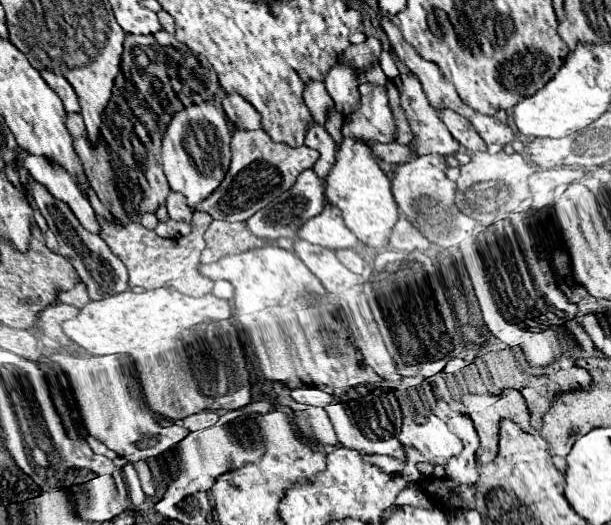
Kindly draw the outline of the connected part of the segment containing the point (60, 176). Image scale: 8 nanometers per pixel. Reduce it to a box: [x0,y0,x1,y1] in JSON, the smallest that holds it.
[16,148,100,234]

